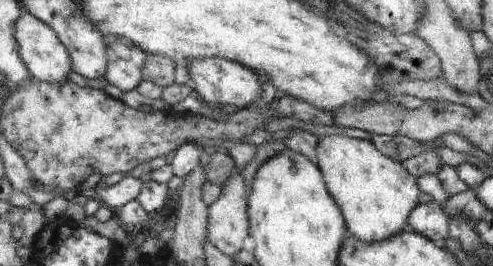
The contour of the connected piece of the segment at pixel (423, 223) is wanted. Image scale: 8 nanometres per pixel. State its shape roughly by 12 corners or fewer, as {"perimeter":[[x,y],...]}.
{"perimeter":[[434,201],[416,204],[407,229],[438,244],[450,235]]}

